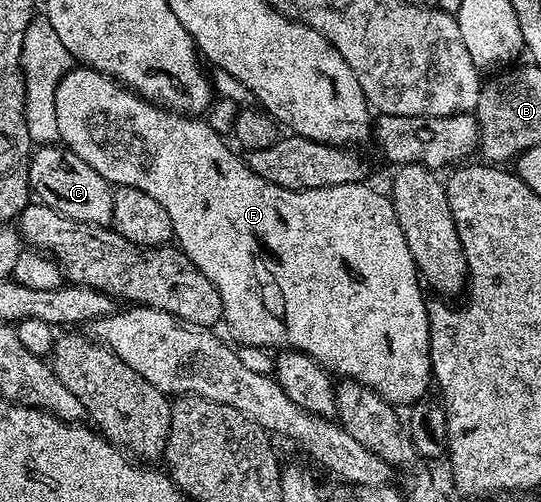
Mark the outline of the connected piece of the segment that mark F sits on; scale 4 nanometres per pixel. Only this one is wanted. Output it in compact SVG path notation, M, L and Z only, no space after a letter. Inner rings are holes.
M90 66L72 67L60 78L55 91L55 109L59 140L70 152L75 152L77 158L89 162L89 166L93 166L93 170L97 170L97 174L101 174L101 178L105 178L112 186L145 190L149 198L157 198L157 202L165 206L169 222L173 222L174 239L178 247L191 259L193 266L197 266L197 270L201 270L201 274L205 274L205 278L213 282L213 286L221 294L223 320L235 331L236 341L239 344L252 344L268 350L304 352L332 373L340 372L338 374L340 377L368 384L374 392L391 402L415 400L418 396L426 394L427 383L430 385L433 380L427 303L425 295L423 296L422 290L419 289L421 283L419 269L409 254L409 246L405 242L405 234L401 234L397 214L384 193L382 196L381 193L374 192L367 182L361 184L332 182L325 188L306 188L300 192L277 186L264 176L260 176L248 161L246 164L242 160L244 157L230 143L227 145L223 141L226 139L220 132L213 130L206 119L196 118L194 115L184 114L158 102L152 102L120 83L115 77Z

